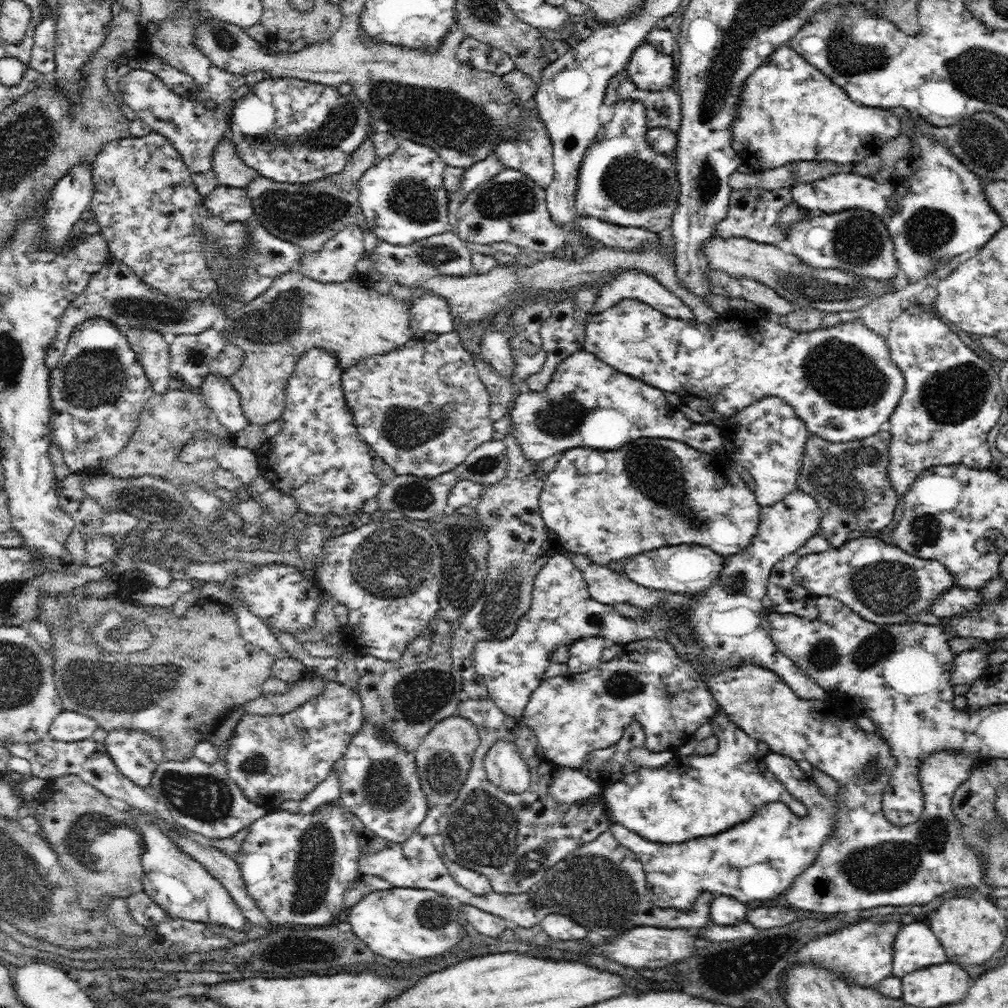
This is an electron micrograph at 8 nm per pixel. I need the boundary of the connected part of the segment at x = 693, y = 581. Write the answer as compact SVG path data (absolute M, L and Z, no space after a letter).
M695 544L663 546L660 549L628 557L624 573L640 586L666 593L701 595L718 580L726 559L711 548Z

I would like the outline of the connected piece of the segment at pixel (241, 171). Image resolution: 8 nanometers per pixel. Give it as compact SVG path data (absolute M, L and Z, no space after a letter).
M229 134L214 149L212 172L218 184L246 189L259 175L256 169L250 168L240 156L230 140Z

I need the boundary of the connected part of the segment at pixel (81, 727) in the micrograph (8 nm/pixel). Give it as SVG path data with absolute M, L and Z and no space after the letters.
M63 710L49 726L48 736L64 742L86 740L94 734L97 722L84 714Z

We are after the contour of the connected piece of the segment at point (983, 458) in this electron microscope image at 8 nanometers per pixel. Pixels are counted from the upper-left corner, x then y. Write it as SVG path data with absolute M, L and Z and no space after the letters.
M919 304L910 305L908 308L904 309L892 322L891 332L889 339L887 340L887 346L890 352L890 359L894 360L894 363L898 366L898 369L902 372L905 381L905 389L903 395L900 398L900 402L894 414L889 418L890 423L890 434L891 441L889 446L889 465L888 473L890 474L890 483L893 489L898 493L898 496L903 497L912 483L916 481L916 478L930 469L931 466L938 465L957 465L963 464L964 466L969 466L975 470L987 470L992 462L992 453L990 446L988 446L987 436L989 433L994 432L996 426L999 424L998 420L1001 416L1001 410L1003 405L1003 390L1000 386L999 372L996 372L995 368L986 364L980 356L976 355L960 338L956 333L954 333L948 325L946 325L942 320L936 316L936 313L925 312L920 308Z

